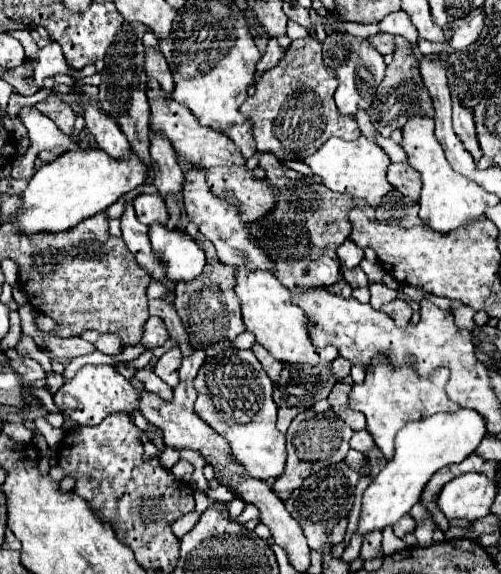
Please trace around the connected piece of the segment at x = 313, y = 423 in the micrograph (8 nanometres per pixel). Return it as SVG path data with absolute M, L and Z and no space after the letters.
M326 410L320 414L314 412L300 412L288 432L286 432L286 450L288 450L288 460L286 460L286 470L284 476L276 478L274 482L274 492L280 496L280 500L286 500L290 496L290 492L294 488L298 488L298 484L302 484L304 478L308 478L310 474L318 472L320 468L334 464L334 462L342 462L350 450L350 438L352 438L354 430L334 414L334 410Z

